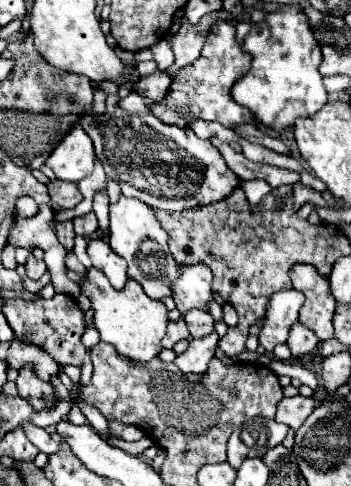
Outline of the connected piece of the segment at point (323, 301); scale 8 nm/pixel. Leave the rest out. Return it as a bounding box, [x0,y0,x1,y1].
[291,264,335,340]

